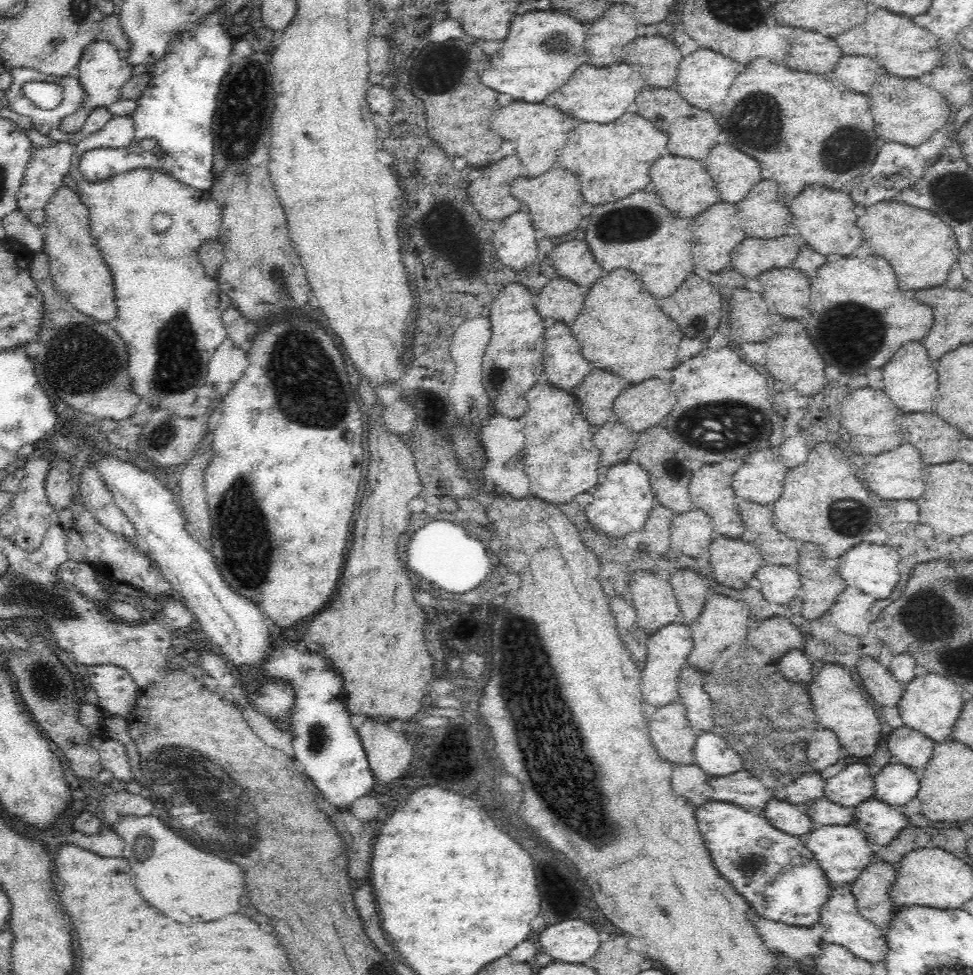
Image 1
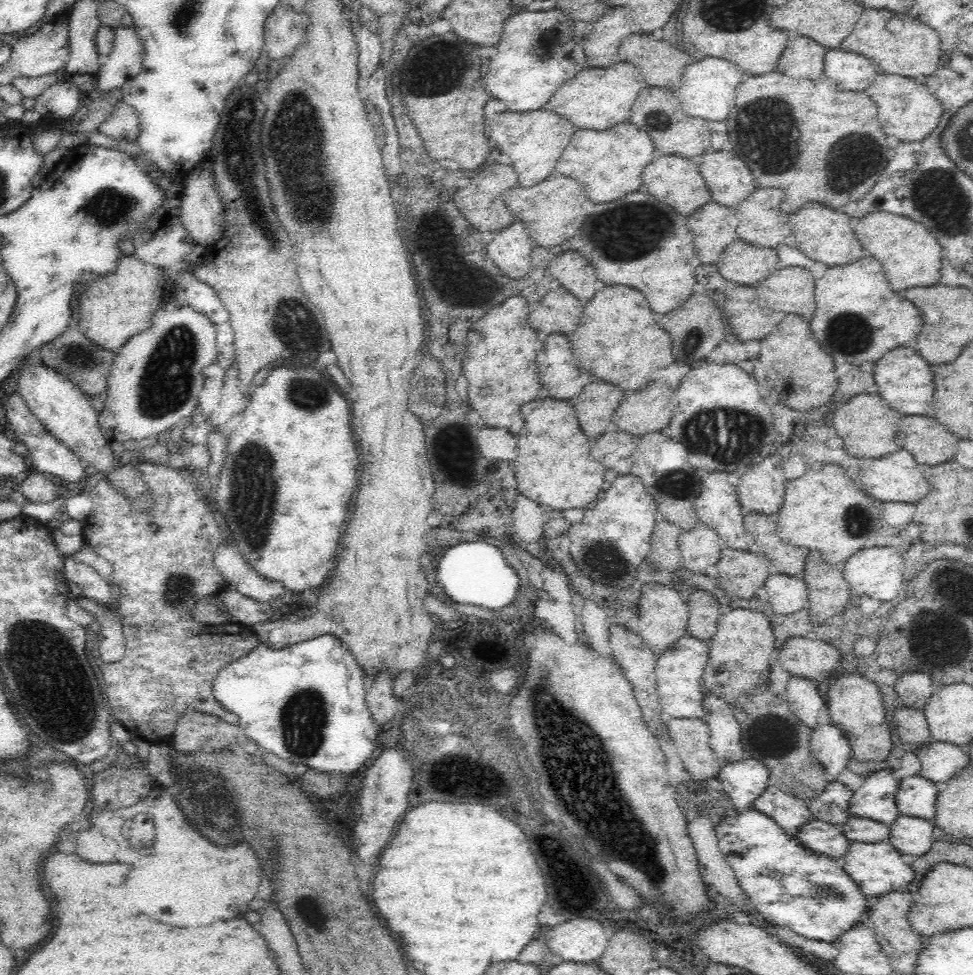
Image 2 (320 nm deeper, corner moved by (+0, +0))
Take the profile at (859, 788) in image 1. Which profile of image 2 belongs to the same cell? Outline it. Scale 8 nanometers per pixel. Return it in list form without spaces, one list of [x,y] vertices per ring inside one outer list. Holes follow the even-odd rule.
[[[891,769],[873,772],[864,779],[860,788],[853,792],[850,814],[892,825],[900,816],[896,805],[899,784],[900,780],[894,778]]]

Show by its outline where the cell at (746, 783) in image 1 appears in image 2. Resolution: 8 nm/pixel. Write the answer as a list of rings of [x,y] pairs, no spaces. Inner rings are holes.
[[[768,786],[764,794],[754,802],[754,809],[772,818],[785,834],[792,837],[798,836],[802,826],[816,820],[805,800],[786,794],[786,791],[775,786]]]

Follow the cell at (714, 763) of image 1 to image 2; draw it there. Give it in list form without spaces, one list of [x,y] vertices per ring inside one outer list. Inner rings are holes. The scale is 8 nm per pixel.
[[[752,758],[722,763],[715,785],[732,800],[732,807],[742,813],[754,809],[754,802],[764,794],[769,783],[769,768]]]

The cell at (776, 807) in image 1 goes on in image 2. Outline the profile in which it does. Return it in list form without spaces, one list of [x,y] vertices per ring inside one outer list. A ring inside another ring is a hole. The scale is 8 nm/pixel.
[[[812,820],[806,826],[802,826],[796,838],[809,850],[825,854],[839,862],[850,850],[851,842],[846,839],[843,831],[837,826],[827,824],[822,820]]]

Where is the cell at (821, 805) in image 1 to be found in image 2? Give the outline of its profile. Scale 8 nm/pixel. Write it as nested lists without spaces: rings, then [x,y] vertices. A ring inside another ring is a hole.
[[[851,815],[850,820],[839,829],[843,831],[849,842],[878,844],[878,842],[888,842],[890,838],[888,825],[854,815]]]

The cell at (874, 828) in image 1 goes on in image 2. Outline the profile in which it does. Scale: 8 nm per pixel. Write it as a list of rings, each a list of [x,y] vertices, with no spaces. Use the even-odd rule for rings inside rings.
[[[900,815],[898,820],[889,826],[888,842],[908,859],[921,857],[930,851],[932,844],[937,841],[934,838],[936,826],[936,820]]]

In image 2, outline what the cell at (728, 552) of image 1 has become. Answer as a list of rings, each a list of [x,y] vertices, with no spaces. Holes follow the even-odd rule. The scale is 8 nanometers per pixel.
[[[722,547],[720,560],[717,562],[718,591],[727,598],[736,597],[751,600],[756,596],[756,591],[764,587],[768,578],[770,561],[765,555]]]

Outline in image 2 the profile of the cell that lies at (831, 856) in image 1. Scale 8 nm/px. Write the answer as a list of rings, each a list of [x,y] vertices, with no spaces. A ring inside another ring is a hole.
[[[851,842],[850,850],[841,860],[841,867],[866,897],[879,897],[890,892],[904,893],[914,882],[914,870],[912,870],[909,859],[889,842],[878,842],[878,844]]]

